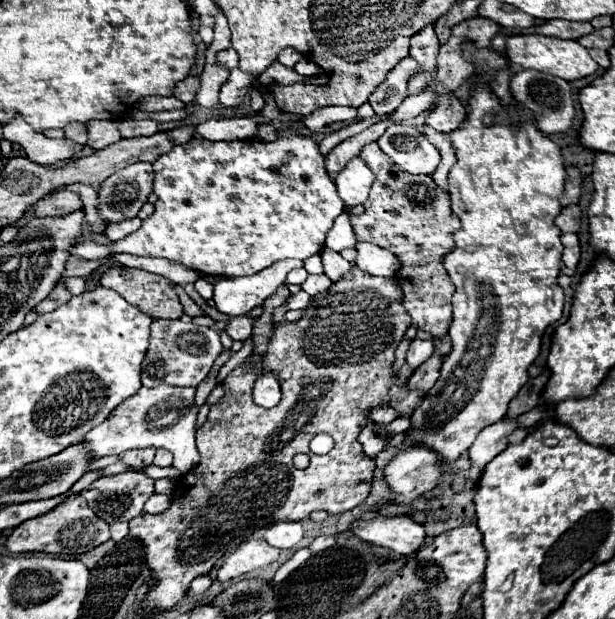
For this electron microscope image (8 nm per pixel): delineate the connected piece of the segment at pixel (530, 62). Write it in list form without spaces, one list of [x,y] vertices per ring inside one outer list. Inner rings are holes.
[[[514,35],[506,41],[506,57],[510,63],[522,67],[522,69],[536,69],[542,73],[550,73],[556,77],[562,77],[566,81],[582,79],[586,75],[592,75],[598,69],[598,63],[588,55],[586,47],[582,47],[578,41],[566,41],[558,37],[546,37],[546,35]]]

